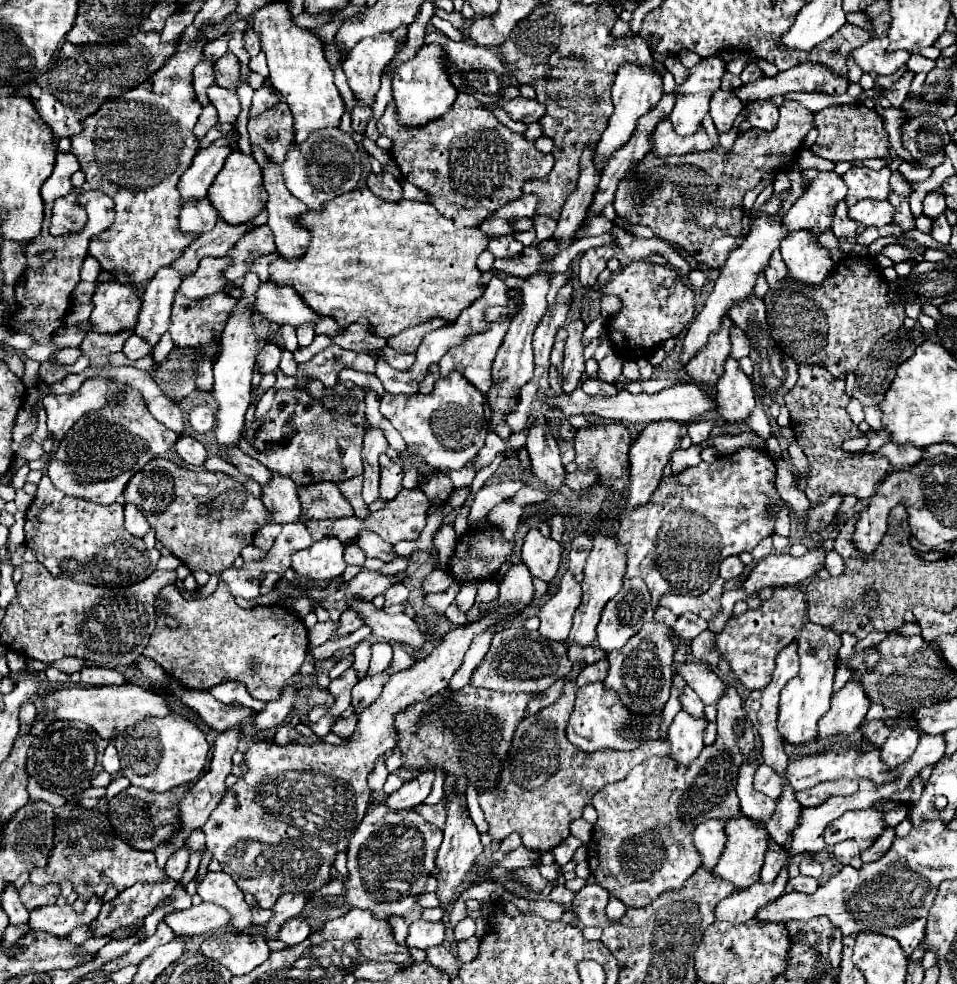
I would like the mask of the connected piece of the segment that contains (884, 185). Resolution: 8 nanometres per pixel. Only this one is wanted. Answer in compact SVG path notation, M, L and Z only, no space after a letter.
M851 168L849 172L843 174L843 182L847 184L849 192L845 196L845 204L857 204L863 198L871 200L889 200L891 194L891 168L883 170L871 170L871 168Z

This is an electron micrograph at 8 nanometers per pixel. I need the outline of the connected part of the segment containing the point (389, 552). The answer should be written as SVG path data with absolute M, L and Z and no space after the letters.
M371 530L361 532L357 544L359 544L359 548L365 552L365 556L381 558L383 562L389 562L389 560L393 560L393 558L397 556L397 554L393 552L393 548L391 548L385 540L381 540L375 532L371 532Z

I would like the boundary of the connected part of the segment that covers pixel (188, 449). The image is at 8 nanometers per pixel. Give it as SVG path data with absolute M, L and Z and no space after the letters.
M181 436L181 438L177 440L177 444L175 444L175 450L177 450L177 454L179 454L187 464L197 466L197 468L203 466L203 462L207 460L205 446L203 446L199 440L191 438L191 436Z

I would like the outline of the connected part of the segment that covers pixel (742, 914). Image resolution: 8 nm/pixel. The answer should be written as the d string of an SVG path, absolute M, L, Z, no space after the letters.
M787 864L783 866L781 876L777 876L773 884L757 882L753 884L753 888L745 888L745 892L733 892L725 900L721 900L715 908L715 920L731 922L733 926L751 920L763 904L785 894L785 884L787 884Z

